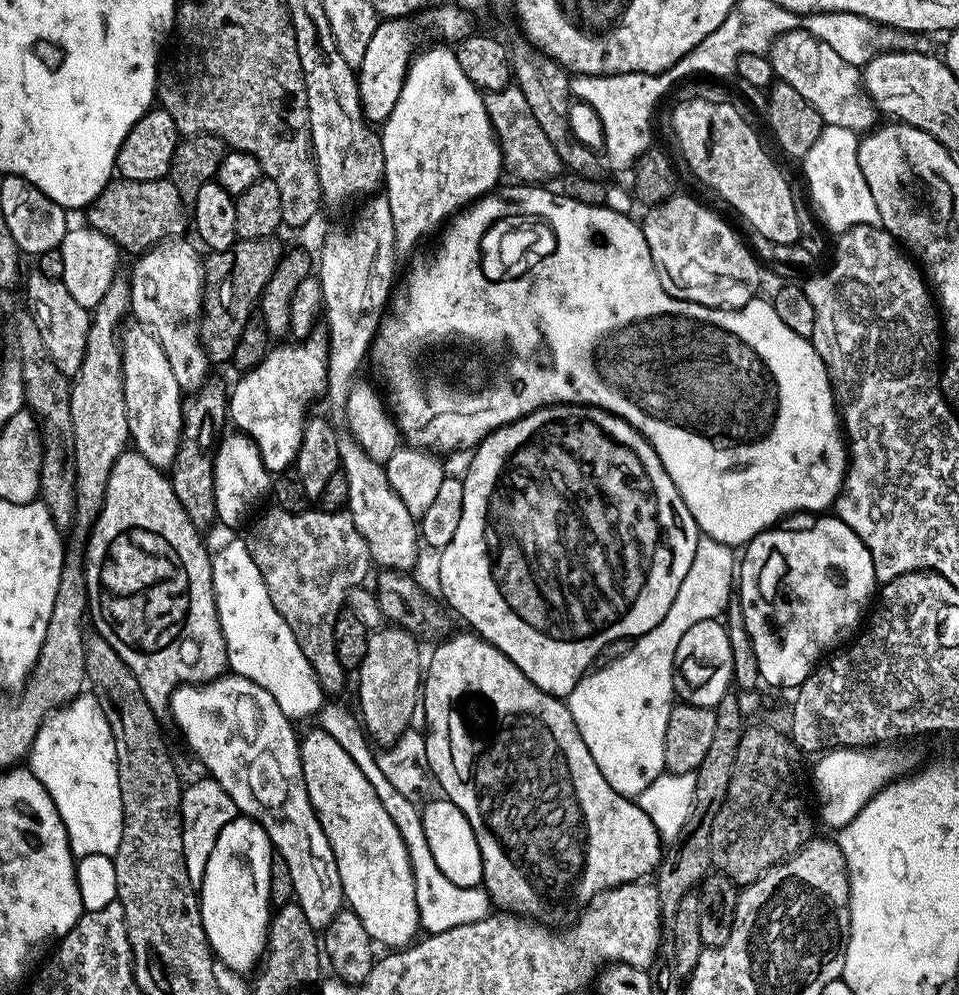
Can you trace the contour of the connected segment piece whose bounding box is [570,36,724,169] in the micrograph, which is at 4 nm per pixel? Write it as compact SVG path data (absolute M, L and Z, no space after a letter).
M707 36L706 38L702 38L702 42L698 42L698 46L694 46L694 50L690 50L690 54L686 54L684 57L682 57L682 59L680 59L679 62L677 62L675 65L673 65L672 68L667 68L665 70L665 72L631 72L630 74L610 74L609 76L577 76L577 75L573 75L571 77L571 80L570 80L570 92L571 92L571 95L573 97L575 97L575 99L576 99L576 96L577 96L577 98L580 99L581 102L584 103L585 106L588 107L589 110L592 111L593 114L596 115L598 119L600 119L600 128L601 128L602 131L604 131L604 156L605 157L603 156L603 159L606 161L606 164L607 164L606 159L608 159L608 164L612 168L628 168L628 169L631 169L633 167L633 165L635 165L638 157L641 156L647 150L647 148L653 147L654 140L652 140L652 111L655 110L656 103L658 103L659 100L662 99L663 96L666 95L667 92L671 90L672 83L674 83L675 80L682 79L683 76L692 76L692 75L695 74L695 72L701 72L702 75L710 76L710 78L720 78L720 68L724 68L724 48L716 48L716 44L712 44L712 40L710 39L710 37Z

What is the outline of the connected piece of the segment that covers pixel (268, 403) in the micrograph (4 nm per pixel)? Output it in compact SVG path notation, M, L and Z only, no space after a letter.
M313 331L295 346L288 344L273 347L258 366L243 373L240 381L231 385L228 398L231 427L233 424L237 433L249 436L256 444L269 474L282 473L295 465L304 422L310 415L308 403L325 391L328 382L328 338L323 331Z

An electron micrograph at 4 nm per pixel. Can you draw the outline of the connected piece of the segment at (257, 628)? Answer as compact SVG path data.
M243 539L232 540L217 552L215 549L212 587L216 589L216 612L226 638L229 669L262 686L289 718L315 717L326 703L326 693L310 662L306 662L306 654L302 654L290 626L286 626L282 614L274 610L266 582L262 582L262 574Z

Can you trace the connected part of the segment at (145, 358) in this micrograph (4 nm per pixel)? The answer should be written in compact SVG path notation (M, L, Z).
M139 322L130 324L119 333L128 435L135 451L140 452L142 458L146 458L146 462L150 462L155 468L168 470L171 469L176 457L176 447L180 445L182 390L178 386L178 381L174 379L174 370L170 370L170 362L167 360L166 354L162 354L162 346L152 337L152 333Z

